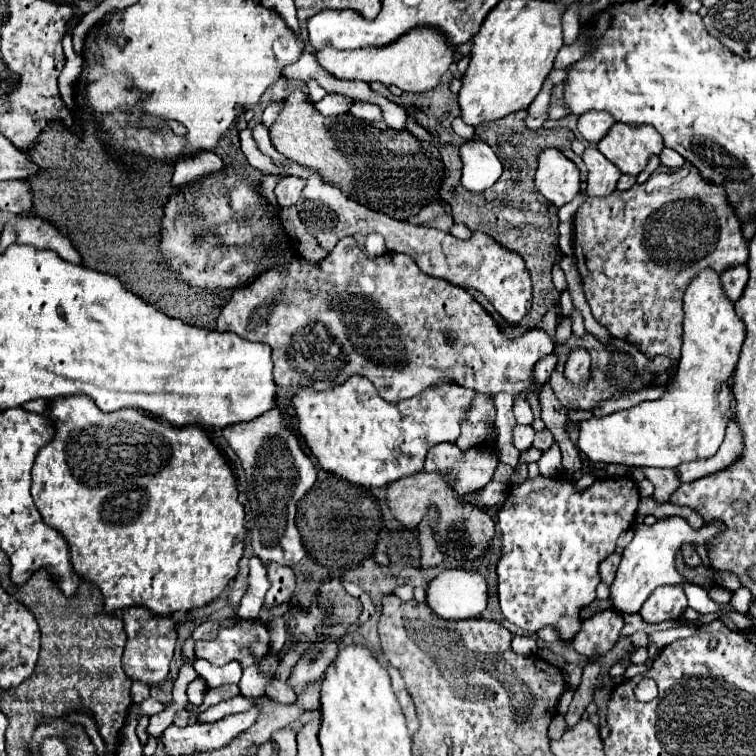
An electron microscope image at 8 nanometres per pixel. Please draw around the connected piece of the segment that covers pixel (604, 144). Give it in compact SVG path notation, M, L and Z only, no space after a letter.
M614 123L614 127L598 143L598 149L622 173L638 175L646 167L650 155L664 149L664 143L660 141L656 129L652 129L650 125L640 125L640 129L632 129L632 125Z

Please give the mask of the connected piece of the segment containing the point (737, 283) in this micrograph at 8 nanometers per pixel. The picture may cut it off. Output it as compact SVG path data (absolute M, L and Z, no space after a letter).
M734 265L732 269L724 269L722 277L722 287L728 293L732 301L738 301L746 283L748 283L748 267L746 265Z

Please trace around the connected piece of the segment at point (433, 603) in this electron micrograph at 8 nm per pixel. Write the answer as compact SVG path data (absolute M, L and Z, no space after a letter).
M444 569L438 577L434 577L426 587L426 605L436 613L436 617L444 621L464 621L464 619L480 619L486 611L486 579L478 571L470 569Z

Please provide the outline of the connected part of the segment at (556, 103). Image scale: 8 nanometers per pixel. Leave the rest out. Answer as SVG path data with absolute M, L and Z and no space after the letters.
M556 85L552 89L552 95L550 95L550 111L548 111L548 119L560 119L564 115L568 115L568 109L564 107L564 101L562 101L562 85Z

